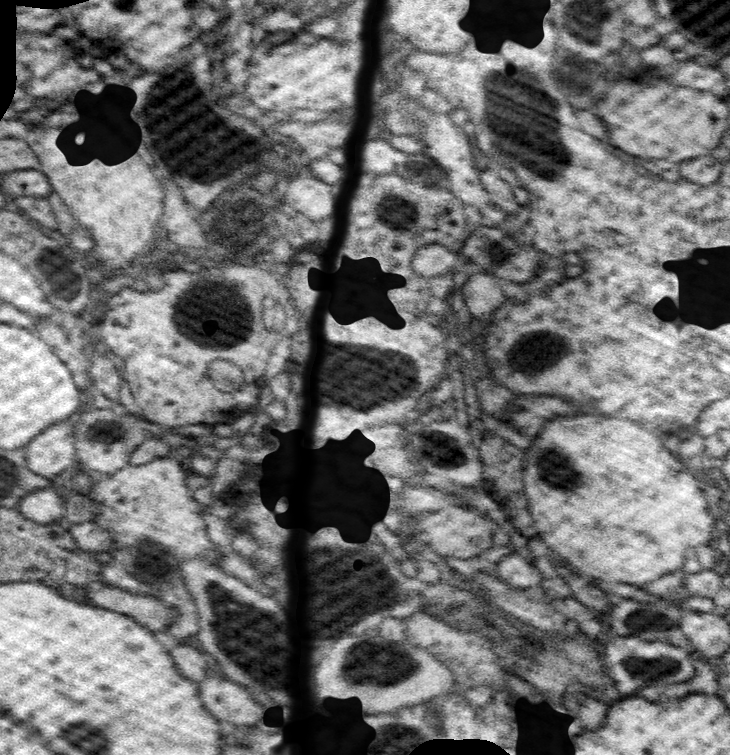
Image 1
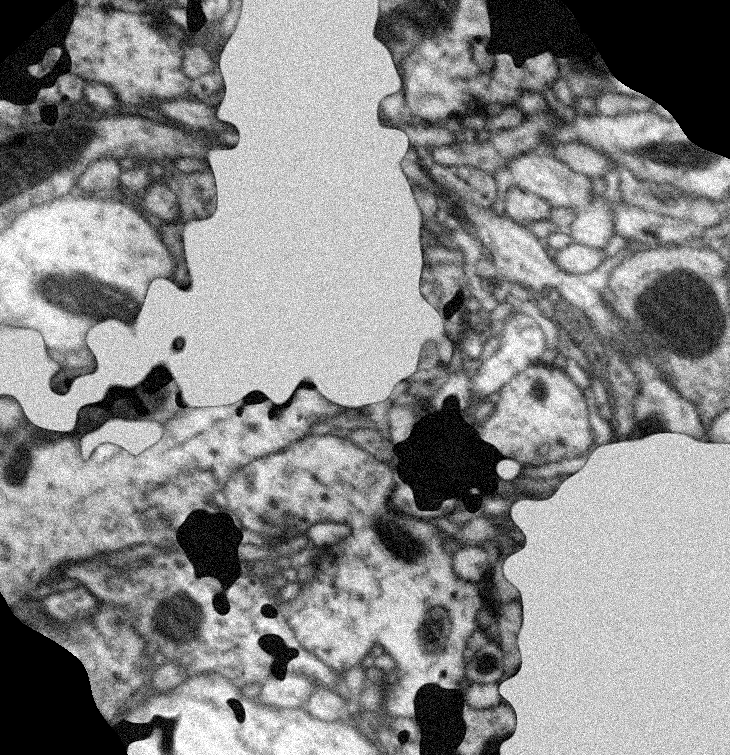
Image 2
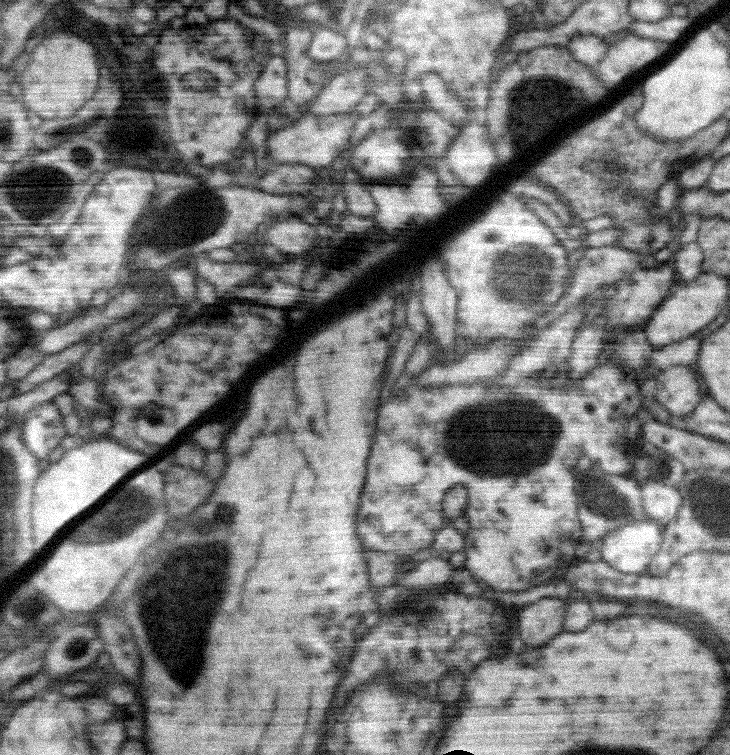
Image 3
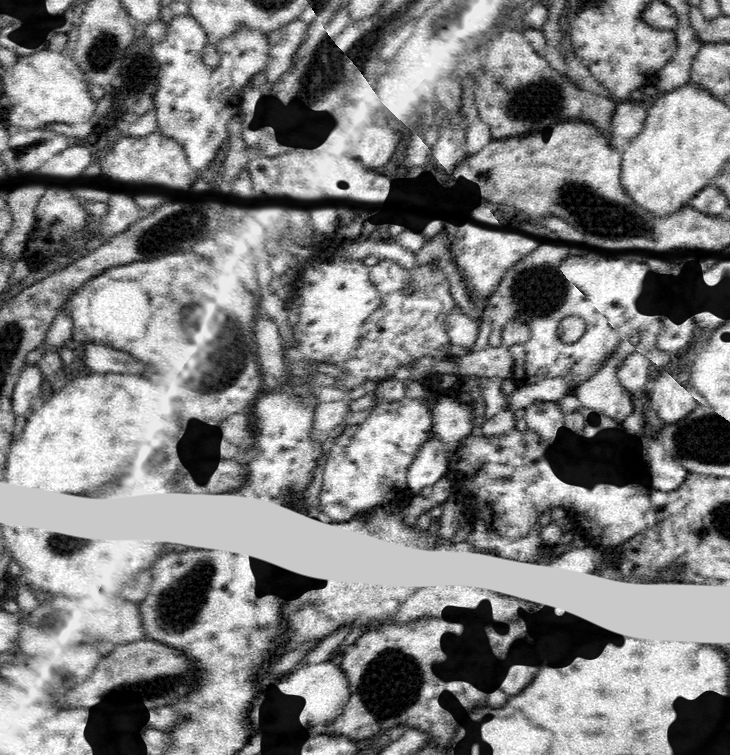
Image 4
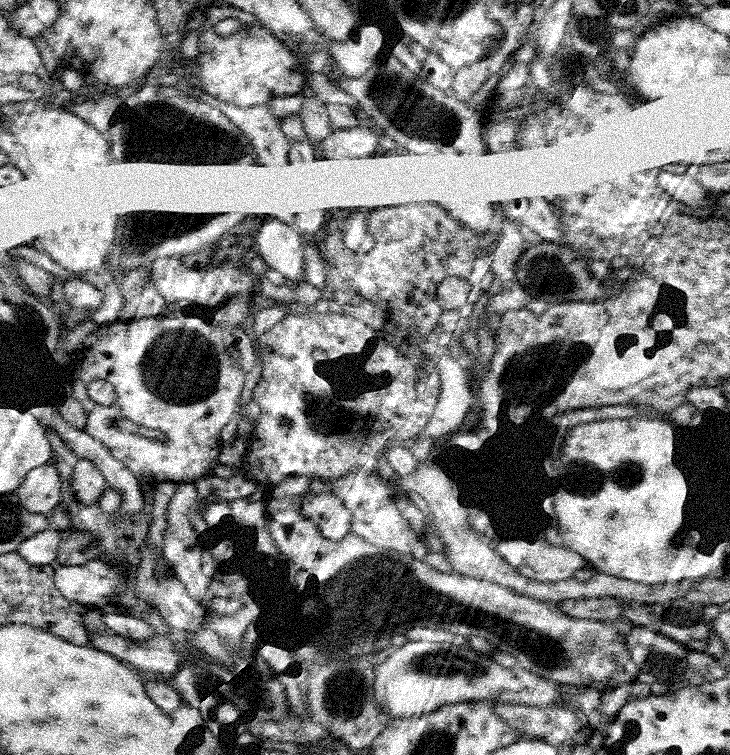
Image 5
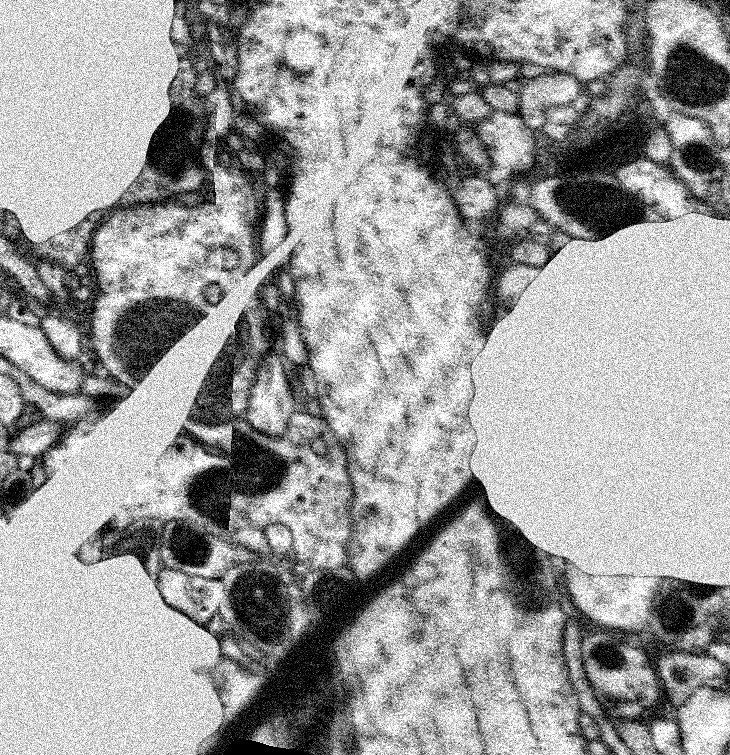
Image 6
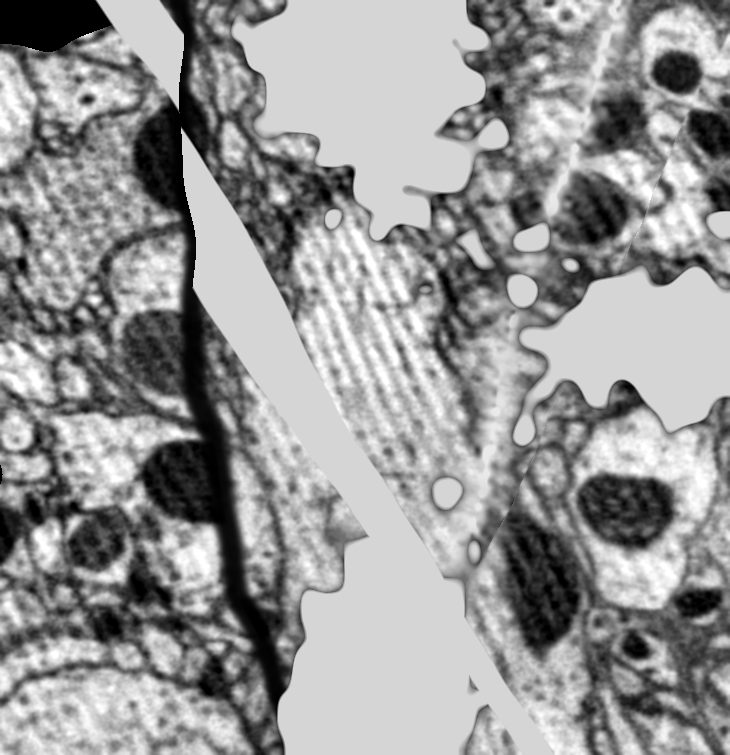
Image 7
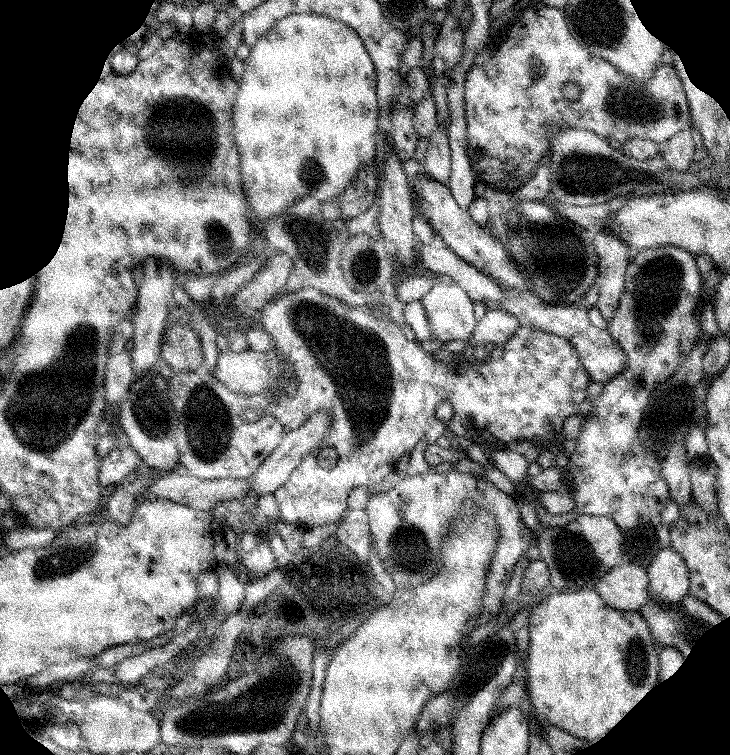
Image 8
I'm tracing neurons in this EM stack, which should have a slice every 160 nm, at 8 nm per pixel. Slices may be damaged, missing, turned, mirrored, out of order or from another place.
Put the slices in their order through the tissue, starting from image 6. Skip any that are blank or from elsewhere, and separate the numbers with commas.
6, 7, 3, 2, 4, 5, 1, 8

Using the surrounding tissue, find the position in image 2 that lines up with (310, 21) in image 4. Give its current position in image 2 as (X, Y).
(578, 112)

